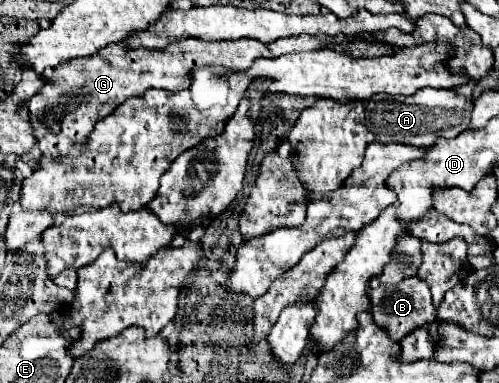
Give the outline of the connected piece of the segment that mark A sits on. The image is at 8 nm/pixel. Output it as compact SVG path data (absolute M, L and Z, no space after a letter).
M423 88L413 96L373 96L365 104L365 122L377 142L405 142L433 146L439 138L453 138L469 128L473 98L459 96L455 90Z

